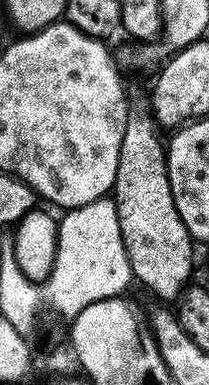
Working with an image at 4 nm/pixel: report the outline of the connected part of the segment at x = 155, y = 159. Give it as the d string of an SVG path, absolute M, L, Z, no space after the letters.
M129 104L126 125L113 189L125 252L136 283L140 282L145 289L152 290L159 300L175 300L192 281L193 239L173 204L165 142L159 139L161 130L150 105Z

